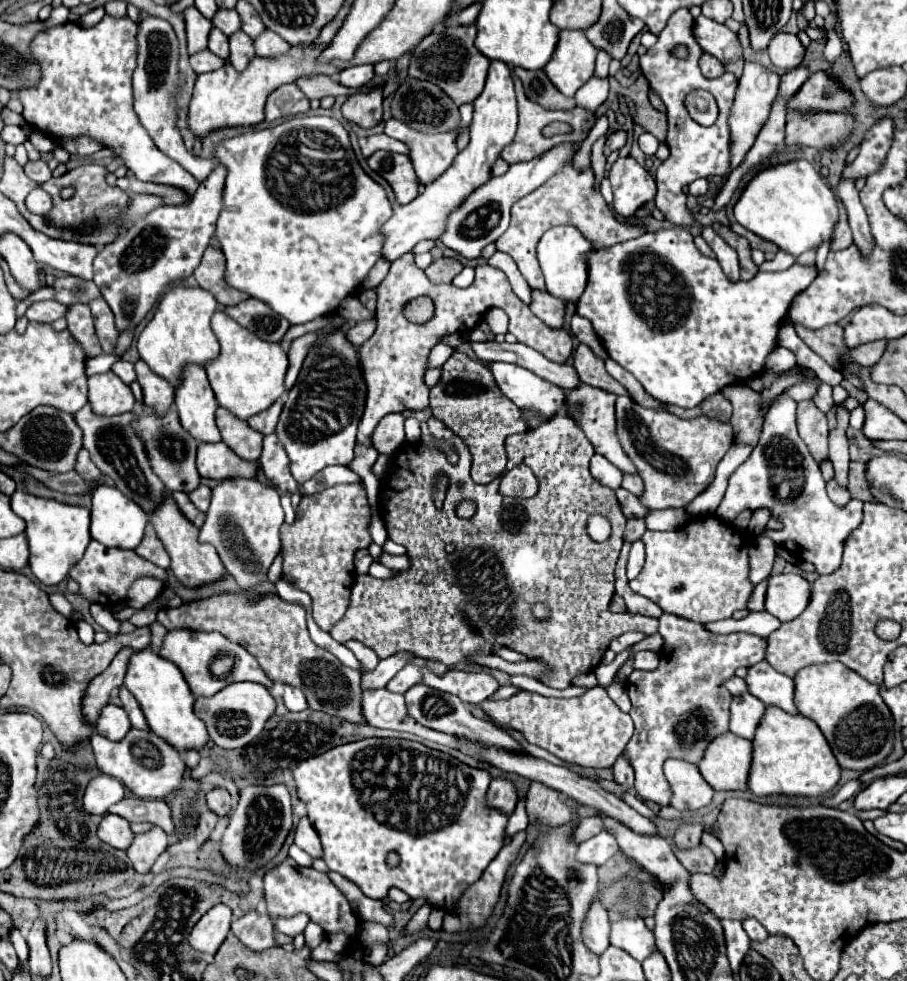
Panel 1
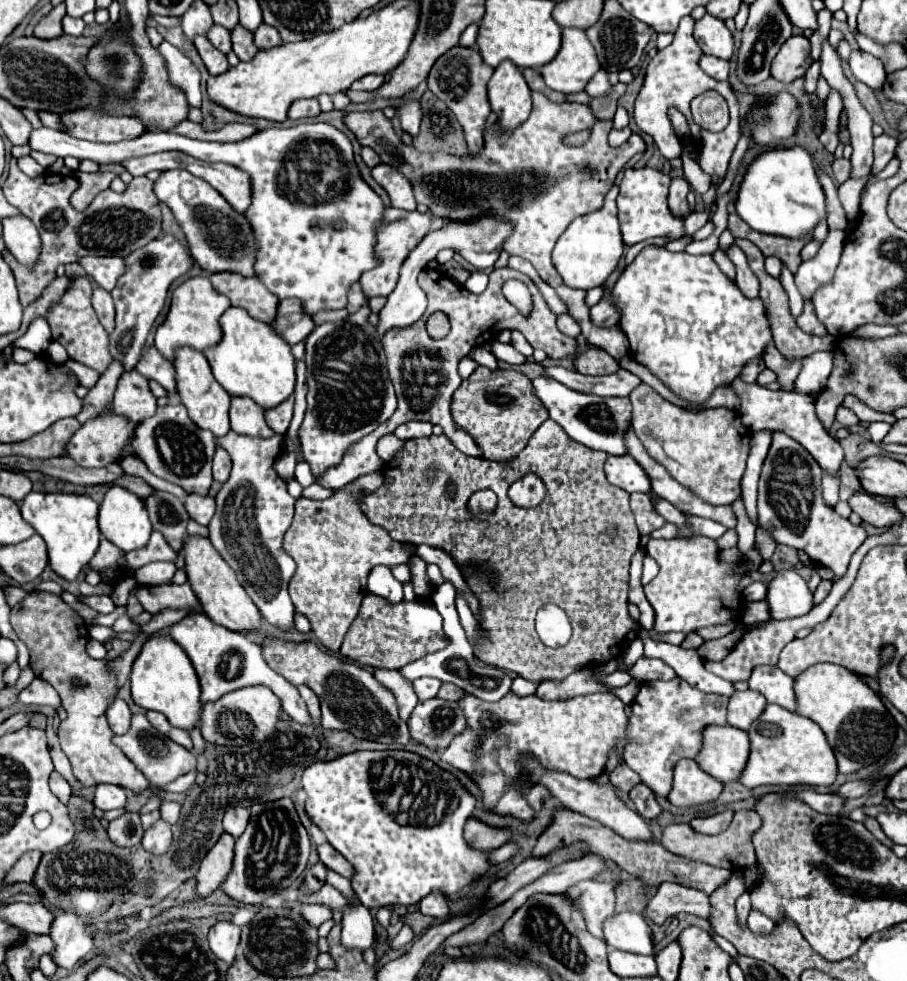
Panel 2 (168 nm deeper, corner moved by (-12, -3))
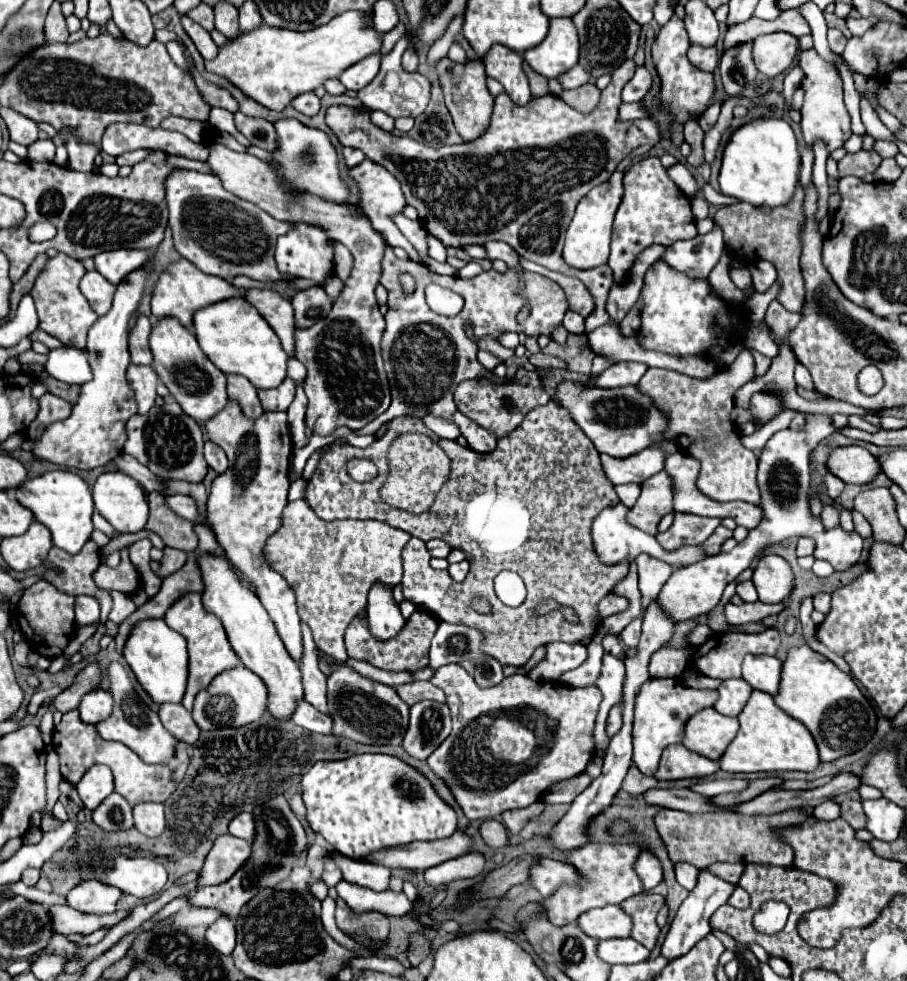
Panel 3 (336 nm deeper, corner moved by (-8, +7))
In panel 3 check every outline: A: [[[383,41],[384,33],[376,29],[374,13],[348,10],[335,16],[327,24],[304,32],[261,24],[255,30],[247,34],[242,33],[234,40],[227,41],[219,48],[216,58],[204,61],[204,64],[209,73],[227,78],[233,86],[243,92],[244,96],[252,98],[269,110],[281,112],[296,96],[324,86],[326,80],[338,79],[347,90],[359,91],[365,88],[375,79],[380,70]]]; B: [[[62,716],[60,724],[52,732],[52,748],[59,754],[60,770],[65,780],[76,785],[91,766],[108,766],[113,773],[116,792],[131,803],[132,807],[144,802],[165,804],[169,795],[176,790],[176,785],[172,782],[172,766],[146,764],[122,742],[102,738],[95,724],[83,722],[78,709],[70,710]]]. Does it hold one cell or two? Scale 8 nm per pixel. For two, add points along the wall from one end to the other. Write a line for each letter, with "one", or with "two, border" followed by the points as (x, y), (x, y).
A: two, border (379, 55), (372, 54), (360, 59), (350, 66), (338, 79)
B: one

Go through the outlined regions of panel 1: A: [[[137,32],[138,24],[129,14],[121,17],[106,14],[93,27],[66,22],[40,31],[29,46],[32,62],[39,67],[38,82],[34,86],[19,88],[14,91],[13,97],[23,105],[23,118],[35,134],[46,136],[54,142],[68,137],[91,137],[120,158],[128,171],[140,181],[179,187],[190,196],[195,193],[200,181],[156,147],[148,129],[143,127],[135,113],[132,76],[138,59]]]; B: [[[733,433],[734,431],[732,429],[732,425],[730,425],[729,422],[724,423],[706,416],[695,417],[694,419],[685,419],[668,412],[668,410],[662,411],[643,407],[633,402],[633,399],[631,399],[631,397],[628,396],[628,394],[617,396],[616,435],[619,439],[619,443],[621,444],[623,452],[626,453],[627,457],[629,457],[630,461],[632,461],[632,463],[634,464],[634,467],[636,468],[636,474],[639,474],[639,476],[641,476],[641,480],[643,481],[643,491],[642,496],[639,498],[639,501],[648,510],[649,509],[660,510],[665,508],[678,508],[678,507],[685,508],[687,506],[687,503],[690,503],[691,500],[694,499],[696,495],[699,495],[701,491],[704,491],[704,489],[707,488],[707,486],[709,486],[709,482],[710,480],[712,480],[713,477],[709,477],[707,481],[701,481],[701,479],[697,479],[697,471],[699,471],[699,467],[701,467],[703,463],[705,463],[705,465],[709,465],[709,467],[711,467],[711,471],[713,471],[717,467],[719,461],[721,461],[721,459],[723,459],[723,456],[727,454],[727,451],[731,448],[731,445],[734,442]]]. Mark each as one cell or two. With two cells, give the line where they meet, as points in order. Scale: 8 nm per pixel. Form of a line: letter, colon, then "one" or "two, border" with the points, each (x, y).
A: one
B: one

